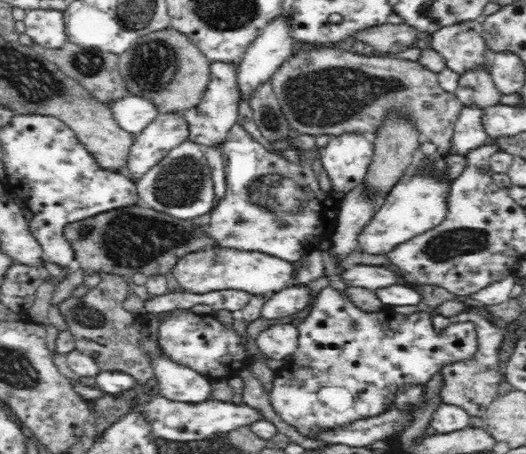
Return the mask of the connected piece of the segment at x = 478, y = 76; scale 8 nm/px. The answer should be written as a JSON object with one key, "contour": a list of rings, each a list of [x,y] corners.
{"contour":[[[467,70],[461,73],[454,93],[463,105],[475,105],[482,109],[499,104],[499,99],[503,97],[493,84],[489,70]]]}

